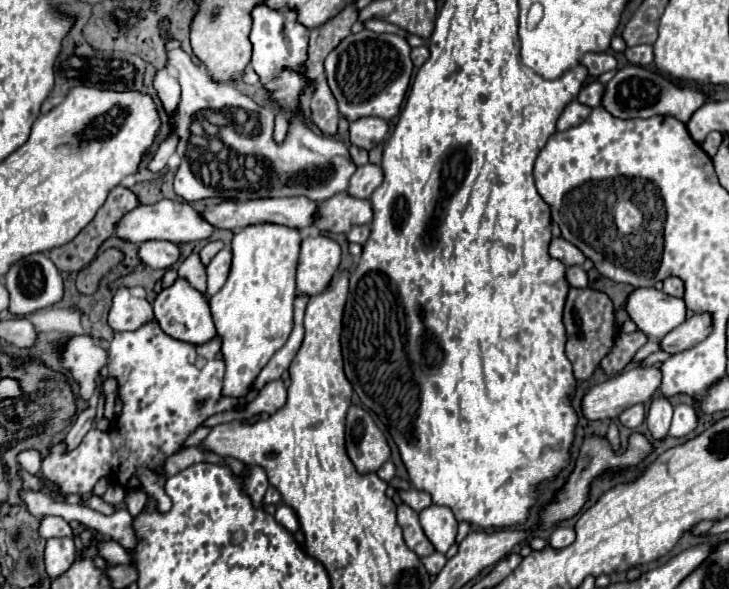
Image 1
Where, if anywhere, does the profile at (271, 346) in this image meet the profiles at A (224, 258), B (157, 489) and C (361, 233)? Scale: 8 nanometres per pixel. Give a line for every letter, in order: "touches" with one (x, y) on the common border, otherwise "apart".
A: touches (228, 273)
B: touches (265, 364)
C: apart

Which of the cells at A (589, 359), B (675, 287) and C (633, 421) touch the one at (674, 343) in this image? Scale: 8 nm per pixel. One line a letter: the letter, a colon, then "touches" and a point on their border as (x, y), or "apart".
A: apart
B: apart
C: apart

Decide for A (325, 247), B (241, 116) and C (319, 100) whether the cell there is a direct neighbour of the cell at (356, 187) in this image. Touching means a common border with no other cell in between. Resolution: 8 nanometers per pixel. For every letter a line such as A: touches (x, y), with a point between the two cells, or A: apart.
A: apart
B: touches (349, 179)
C: apart

